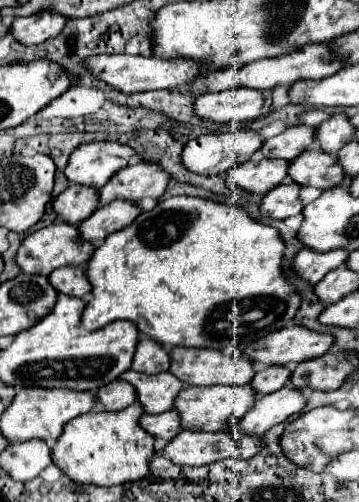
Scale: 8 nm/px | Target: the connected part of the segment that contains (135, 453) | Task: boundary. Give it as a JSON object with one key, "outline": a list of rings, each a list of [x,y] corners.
{"outline":[[[131,404],[117,414],[105,414],[105,410],[91,410],[73,418],[63,428],[61,438],[51,448],[53,464],[73,480],[75,484],[93,484],[93,486],[117,486],[125,482],[135,482],[147,476],[149,458],[153,452],[153,438],[137,426],[137,418],[141,418],[141,406]]]}

